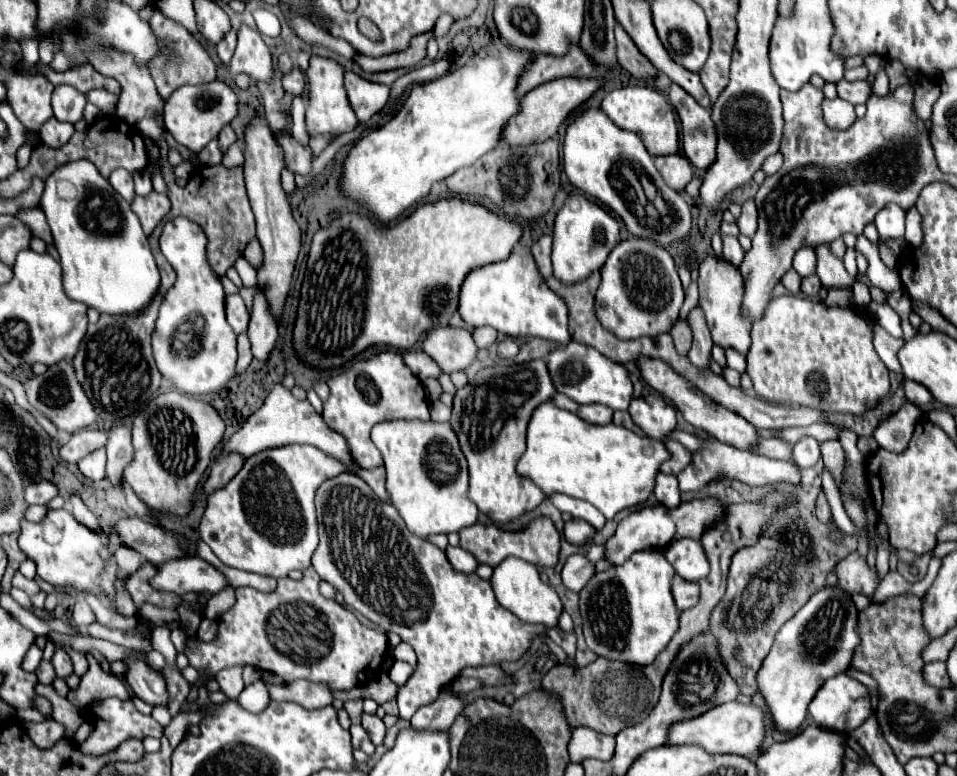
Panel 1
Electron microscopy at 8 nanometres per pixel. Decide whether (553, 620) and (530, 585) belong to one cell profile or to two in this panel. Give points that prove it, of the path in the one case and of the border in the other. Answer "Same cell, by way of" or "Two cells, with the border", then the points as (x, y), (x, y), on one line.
Same cell, by way of (536, 601)

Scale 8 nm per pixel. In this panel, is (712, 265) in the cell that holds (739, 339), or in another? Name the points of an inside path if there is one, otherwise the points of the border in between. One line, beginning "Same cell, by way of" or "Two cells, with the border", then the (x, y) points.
Same cell, by way of (729, 325)

